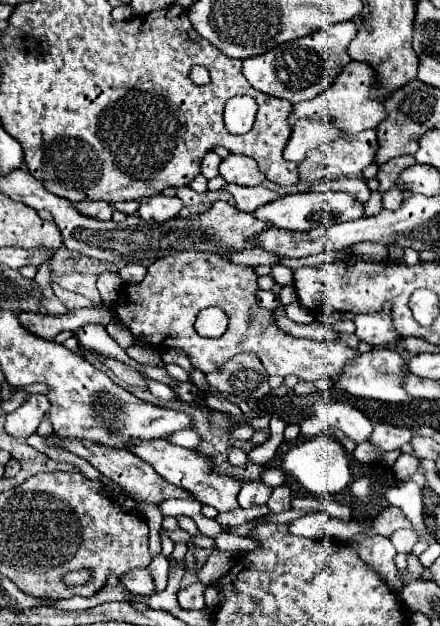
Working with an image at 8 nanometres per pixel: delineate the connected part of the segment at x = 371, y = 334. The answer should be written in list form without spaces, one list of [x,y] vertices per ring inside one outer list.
[[[383,308],[381,312],[375,314],[359,314],[355,316],[353,322],[357,326],[355,334],[363,342],[369,342],[373,346],[383,346],[383,344],[403,340],[403,336],[395,330],[391,322],[391,308]]]

